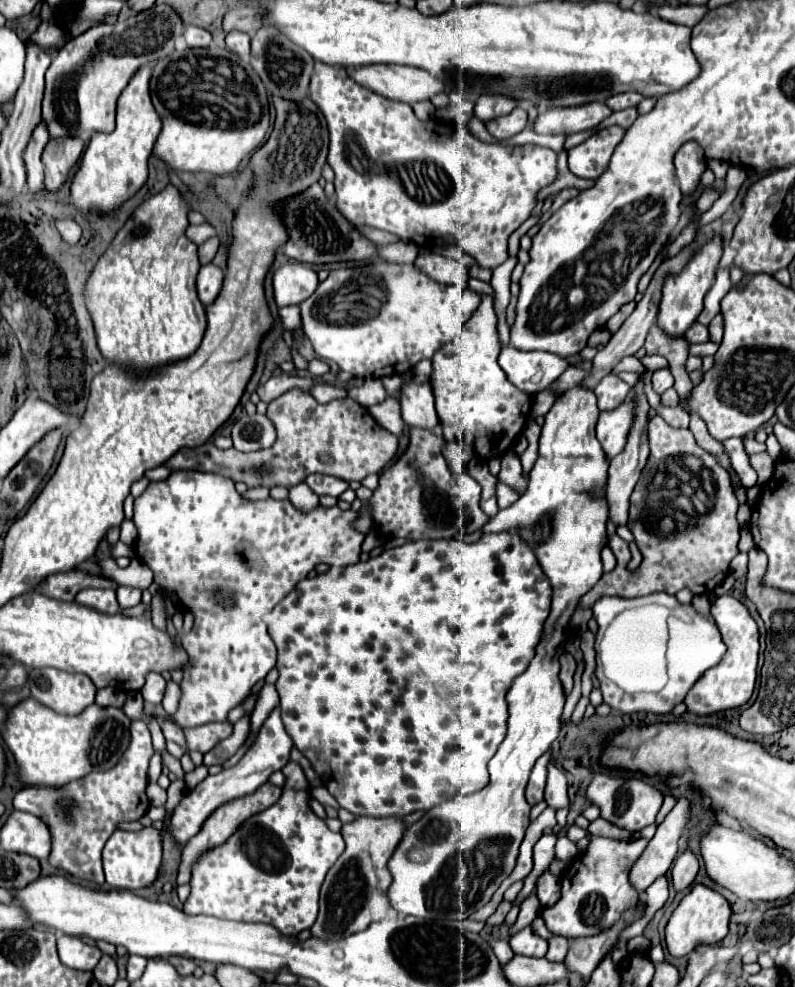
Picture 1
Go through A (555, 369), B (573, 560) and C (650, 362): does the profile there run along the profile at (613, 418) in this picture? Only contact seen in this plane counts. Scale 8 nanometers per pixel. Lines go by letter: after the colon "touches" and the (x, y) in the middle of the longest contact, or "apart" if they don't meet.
A: apart
B: touches (598, 439)
C: apart

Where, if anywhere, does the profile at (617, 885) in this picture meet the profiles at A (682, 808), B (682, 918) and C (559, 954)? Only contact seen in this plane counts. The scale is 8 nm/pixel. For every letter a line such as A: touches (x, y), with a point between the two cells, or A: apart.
A: touches (631, 870)
B: apart
C: touches (563, 936)

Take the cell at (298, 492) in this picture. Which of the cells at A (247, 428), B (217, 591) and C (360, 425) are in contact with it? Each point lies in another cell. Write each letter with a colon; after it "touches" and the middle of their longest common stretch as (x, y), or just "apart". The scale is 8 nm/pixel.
A: apart
B: touches (299, 510)
C: touches (296, 485)

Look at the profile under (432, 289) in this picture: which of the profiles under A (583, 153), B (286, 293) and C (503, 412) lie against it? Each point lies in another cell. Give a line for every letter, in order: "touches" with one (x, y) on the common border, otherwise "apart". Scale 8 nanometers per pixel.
A: apart
B: touches (310, 295)
C: touches (460, 329)

